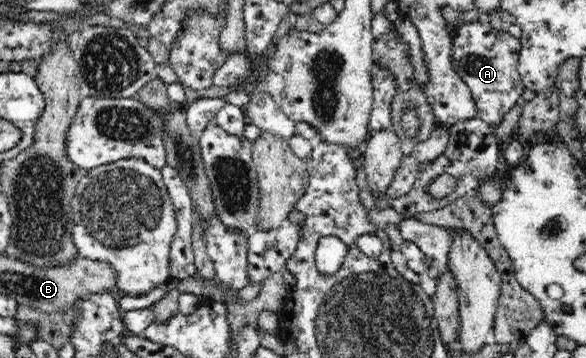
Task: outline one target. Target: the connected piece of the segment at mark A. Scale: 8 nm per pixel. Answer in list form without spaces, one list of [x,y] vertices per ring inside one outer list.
[[[487,21],[462,24],[455,30],[450,60],[461,80],[472,92],[477,114],[491,126],[501,123],[507,112],[523,94],[524,82],[518,71],[518,58],[522,42],[506,30],[495,30]]]

